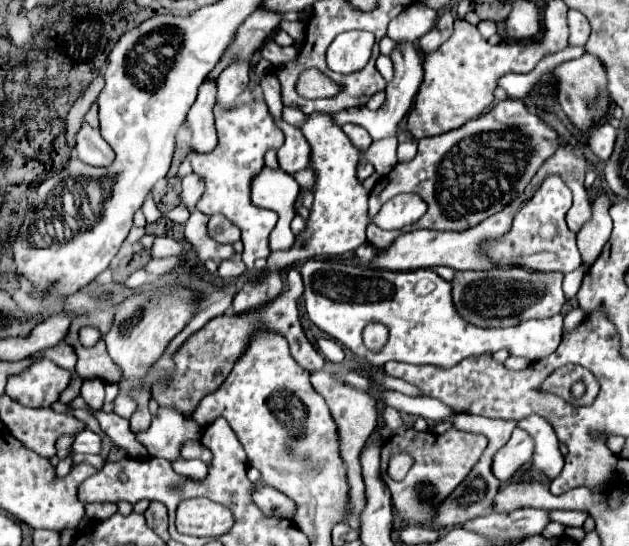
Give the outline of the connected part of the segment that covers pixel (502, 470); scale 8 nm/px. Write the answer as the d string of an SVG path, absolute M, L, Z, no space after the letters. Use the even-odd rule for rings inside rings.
M515 428L509 442L503 448L499 448L493 458L493 474L501 482L513 478L521 468L525 468L531 462L533 452L535 452L533 438L527 436L525 430Z

